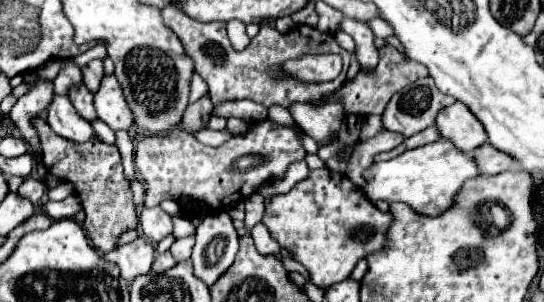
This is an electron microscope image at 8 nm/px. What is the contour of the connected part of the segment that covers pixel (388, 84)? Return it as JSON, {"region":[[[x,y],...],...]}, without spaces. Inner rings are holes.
{"region":[[[382,47],[380,49],[380,63],[374,69],[374,73],[358,73],[352,81],[346,81],[336,93],[332,93],[330,97],[326,97],[322,103],[326,101],[342,101],[344,103],[344,111],[346,113],[356,113],[356,115],[382,115],[382,109],[386,107],[386,101],[398,91],[402,89],[406,83],[414,83],[418,79],[428,77],[428,69],[412,59],[404,59],[398,49],[394,47]]]}

